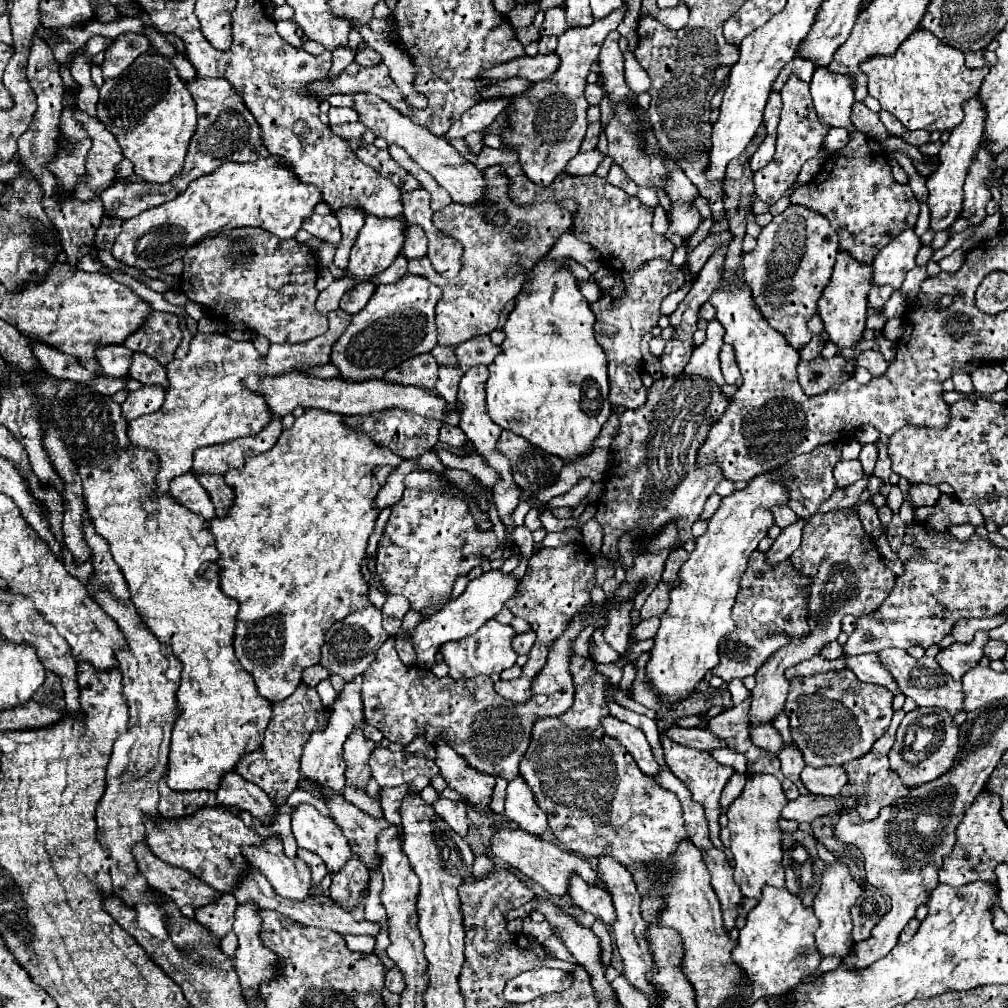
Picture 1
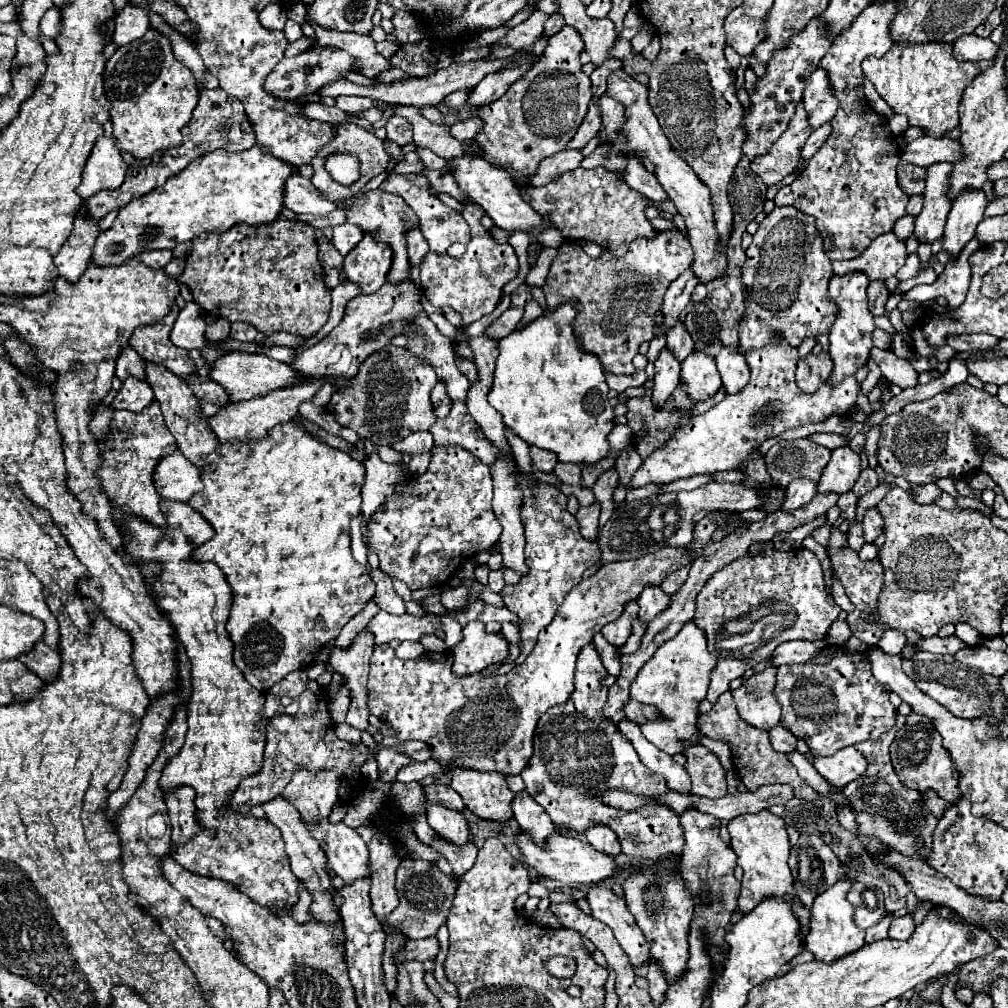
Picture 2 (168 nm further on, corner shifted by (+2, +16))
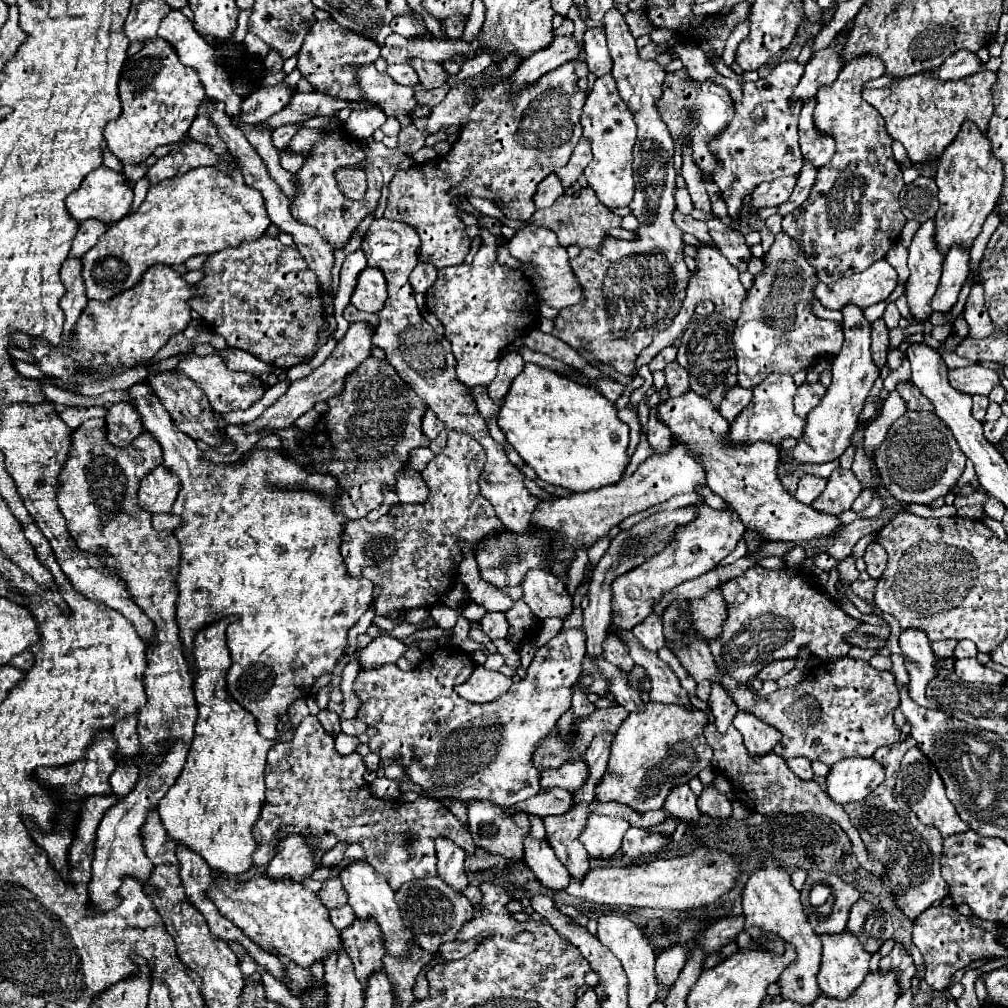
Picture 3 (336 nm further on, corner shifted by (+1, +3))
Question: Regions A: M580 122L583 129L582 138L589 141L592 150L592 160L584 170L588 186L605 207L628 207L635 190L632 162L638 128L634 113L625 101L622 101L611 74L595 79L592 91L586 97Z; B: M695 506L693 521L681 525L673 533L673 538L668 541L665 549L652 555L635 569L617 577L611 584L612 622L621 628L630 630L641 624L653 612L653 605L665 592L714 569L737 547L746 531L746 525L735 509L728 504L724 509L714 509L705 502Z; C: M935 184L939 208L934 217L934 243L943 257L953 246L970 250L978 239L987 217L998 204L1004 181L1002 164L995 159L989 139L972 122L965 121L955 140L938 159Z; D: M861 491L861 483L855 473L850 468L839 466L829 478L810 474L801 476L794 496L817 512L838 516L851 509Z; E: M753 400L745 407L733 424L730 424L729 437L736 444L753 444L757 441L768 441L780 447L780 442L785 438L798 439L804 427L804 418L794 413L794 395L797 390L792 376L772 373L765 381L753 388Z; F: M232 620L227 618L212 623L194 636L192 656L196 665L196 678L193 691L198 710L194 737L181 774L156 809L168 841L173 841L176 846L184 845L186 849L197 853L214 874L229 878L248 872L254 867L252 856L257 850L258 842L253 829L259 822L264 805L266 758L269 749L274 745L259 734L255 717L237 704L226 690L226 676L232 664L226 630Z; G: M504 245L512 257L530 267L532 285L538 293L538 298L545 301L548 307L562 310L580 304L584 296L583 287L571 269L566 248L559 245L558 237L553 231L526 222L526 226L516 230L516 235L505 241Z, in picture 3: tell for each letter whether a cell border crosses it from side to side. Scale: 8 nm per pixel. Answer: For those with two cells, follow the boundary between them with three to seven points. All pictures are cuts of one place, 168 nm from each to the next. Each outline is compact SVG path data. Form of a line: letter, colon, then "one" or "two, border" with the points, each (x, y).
A: one
B: one
C: one
D: two, border (828, 478), (824, 489), (810, 503), (810, 506)
E: one
F: one
G: one

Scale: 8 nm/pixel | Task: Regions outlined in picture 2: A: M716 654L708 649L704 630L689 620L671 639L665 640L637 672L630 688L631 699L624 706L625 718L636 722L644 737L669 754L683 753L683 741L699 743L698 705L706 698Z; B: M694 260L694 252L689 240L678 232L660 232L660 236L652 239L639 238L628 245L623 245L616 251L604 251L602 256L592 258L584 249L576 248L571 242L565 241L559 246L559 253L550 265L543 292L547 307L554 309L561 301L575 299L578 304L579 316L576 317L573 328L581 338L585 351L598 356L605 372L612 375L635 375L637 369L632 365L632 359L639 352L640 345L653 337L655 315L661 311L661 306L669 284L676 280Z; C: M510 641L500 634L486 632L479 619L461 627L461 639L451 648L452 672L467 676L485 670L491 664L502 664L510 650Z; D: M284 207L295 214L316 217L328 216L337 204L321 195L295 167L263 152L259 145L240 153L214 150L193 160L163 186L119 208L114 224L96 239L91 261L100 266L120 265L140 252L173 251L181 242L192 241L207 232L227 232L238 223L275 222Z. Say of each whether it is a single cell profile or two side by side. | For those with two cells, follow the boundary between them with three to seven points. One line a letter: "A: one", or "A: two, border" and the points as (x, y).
A: two, border (631, 699), (652, 704), (662, 716), (660, 720), (639, 725)
B: one
C: one
D: two, border (298, 172), (283, 187), (283, 204), (285, 206)

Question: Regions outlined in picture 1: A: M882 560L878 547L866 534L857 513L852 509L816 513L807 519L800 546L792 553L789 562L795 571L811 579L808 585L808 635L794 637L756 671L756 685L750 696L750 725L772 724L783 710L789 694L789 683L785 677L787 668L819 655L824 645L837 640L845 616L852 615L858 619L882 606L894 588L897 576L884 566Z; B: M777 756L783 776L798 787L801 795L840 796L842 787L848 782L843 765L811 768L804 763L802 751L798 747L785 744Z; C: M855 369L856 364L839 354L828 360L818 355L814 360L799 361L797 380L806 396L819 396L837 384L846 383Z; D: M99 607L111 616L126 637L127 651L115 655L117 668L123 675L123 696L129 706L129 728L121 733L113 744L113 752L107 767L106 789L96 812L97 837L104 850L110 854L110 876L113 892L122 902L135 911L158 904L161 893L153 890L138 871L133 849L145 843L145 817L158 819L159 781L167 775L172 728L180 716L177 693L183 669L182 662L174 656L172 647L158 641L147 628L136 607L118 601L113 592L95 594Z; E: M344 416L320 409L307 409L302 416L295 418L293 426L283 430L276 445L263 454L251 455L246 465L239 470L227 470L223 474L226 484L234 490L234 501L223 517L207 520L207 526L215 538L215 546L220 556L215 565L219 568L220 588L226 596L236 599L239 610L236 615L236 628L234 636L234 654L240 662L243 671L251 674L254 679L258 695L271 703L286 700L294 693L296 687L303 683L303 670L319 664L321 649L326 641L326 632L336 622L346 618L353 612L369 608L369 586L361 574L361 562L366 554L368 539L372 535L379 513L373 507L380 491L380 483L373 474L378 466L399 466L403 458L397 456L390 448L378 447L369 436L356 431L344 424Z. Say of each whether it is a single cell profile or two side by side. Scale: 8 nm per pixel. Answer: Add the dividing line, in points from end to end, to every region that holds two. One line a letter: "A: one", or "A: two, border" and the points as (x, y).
A: one
B: two, border (806, 765), (800, 773), (800, 779), (804, 788), (811, 793)
C: one
D: one
E: one

